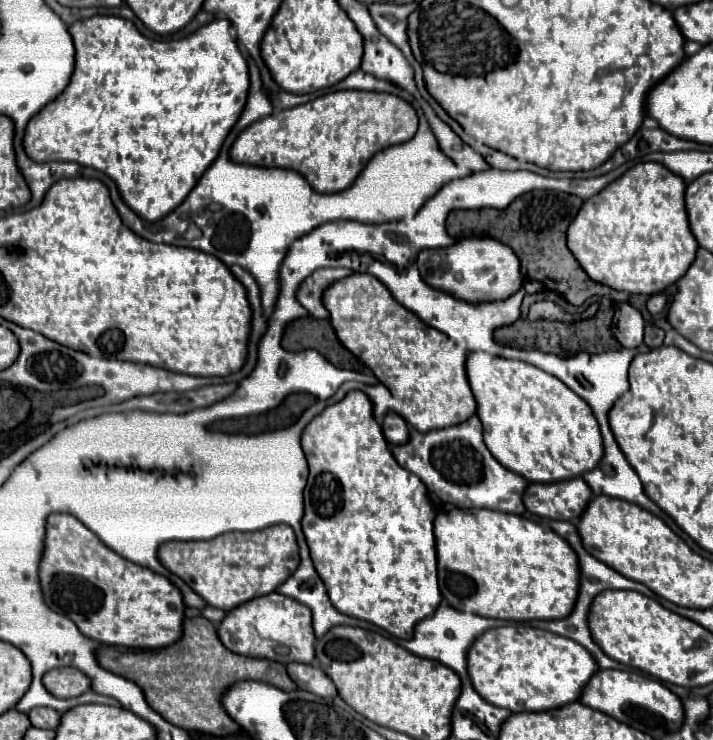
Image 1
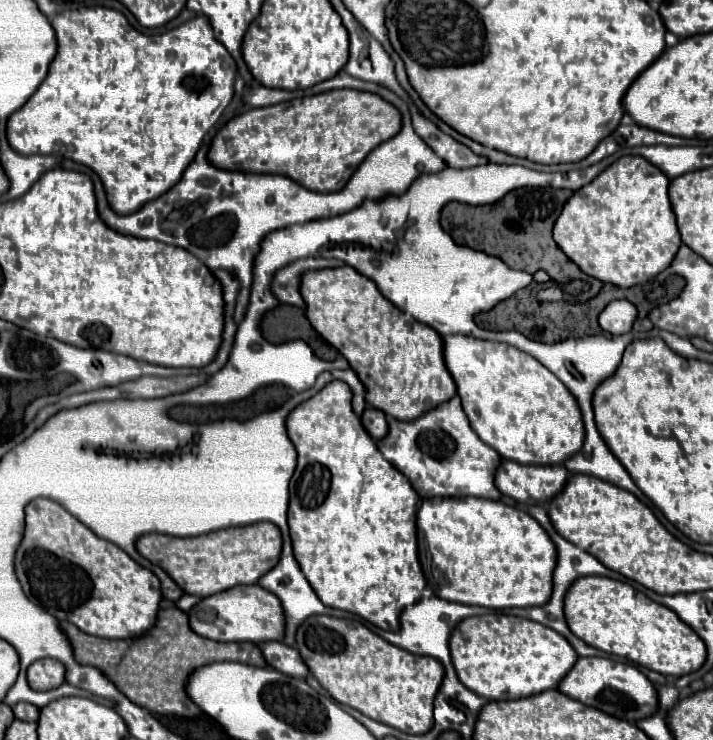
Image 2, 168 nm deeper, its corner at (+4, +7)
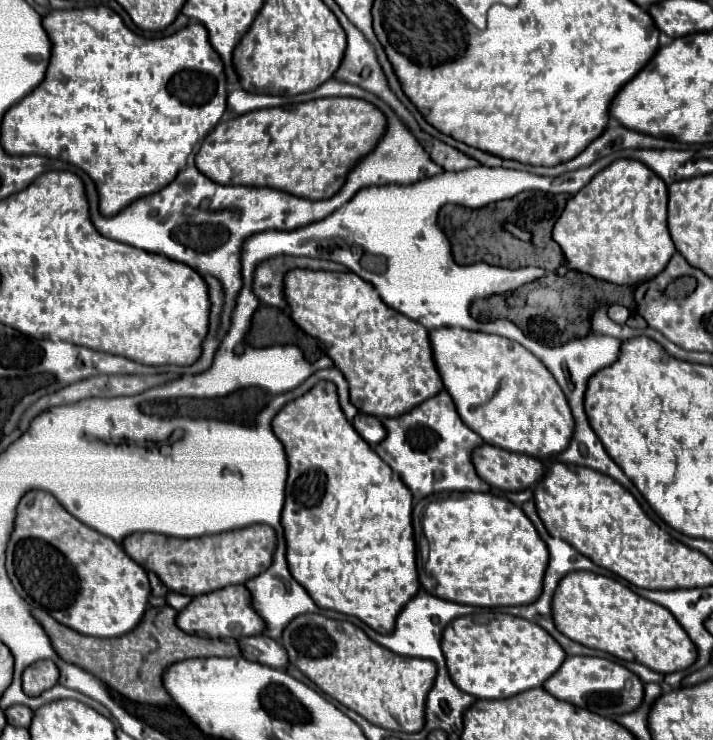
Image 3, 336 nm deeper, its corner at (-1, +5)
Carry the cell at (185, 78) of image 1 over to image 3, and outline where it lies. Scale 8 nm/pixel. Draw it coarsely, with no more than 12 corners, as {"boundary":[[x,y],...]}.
{"boundary":[[51,11],[11,155],[67,157],[99,211],[165,187],[227,109],[201,23]]}

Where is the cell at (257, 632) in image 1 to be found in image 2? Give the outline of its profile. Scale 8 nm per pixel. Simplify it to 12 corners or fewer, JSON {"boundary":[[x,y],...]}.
{"boundary":[[236,585],[190,609],[214,641],[284,641],[280,599]]}

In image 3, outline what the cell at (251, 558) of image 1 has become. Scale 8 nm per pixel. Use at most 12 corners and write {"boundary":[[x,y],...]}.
{"boundary":[[275,531],[195,539],[131,533],[121,547],[169,591],[197,597],[271,565]]}

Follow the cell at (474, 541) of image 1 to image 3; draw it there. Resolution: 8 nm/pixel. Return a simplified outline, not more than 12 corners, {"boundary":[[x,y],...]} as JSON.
{"boundary":[[491,493],[423,507],[427,593],[479,607],[539,595],[547,547]]}

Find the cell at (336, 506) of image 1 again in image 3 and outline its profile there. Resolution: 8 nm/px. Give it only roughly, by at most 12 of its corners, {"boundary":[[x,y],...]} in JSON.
{"boundary":[[319,381],[271,427],[287,565],[389,633],[419,591],[411,493]]}

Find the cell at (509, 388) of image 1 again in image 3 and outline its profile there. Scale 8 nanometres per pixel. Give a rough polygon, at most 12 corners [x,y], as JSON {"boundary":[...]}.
{"boundary":[[429,331],[459,417],[485,443],[543,459],[573,415],[517,341]]}

